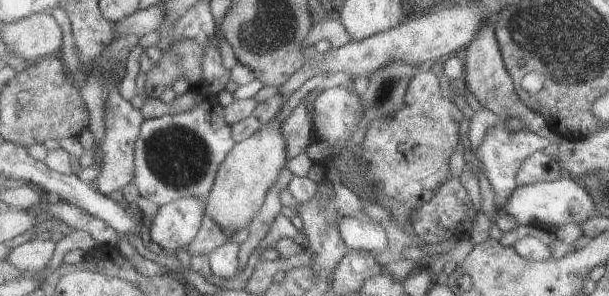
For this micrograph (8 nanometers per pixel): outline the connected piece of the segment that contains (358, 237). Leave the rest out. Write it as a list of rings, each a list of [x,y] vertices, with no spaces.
[[[344,217],[339,219],[339,229],[343,241],[349,249],[362,249],[378,253],[386,248],[385,223],[359,220],[356,217]]]

